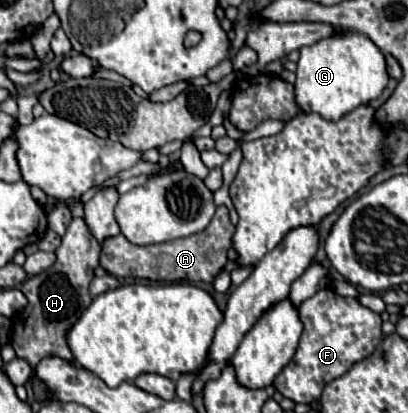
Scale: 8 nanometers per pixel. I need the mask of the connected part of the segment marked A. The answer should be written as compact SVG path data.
M218 207L214 219L210 225L190 237L174 239L170 243L158 243L158 245L132 245L124 235L108 237L102 243L102 255L100 255L100 267L104 267L114 277L136 277L136 279L150 279L150 281L206 281L212 283L218 271L228 261L228 251L232 249L232 235L234 225L230 223L228 209Z

